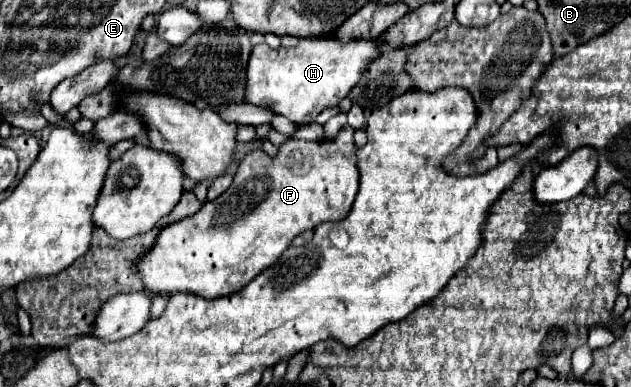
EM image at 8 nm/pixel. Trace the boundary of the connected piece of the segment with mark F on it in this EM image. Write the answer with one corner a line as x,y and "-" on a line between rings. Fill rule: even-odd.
344,126
336,140
306,142
292,138
278,146
276,156
268,156
262,148
256,148
244,156
232,186
222,196
206,202
194,216
162,228
152,250
148,252
148,258
138,262
144,288
152,294
194,292
206,300
234,294
252,282
260,270
268,270
268,266
272,266
272,262
284,254
298,234
308,228
316,228
322,222
342,220
350,212
356,192
358,166
354,130
350,126

